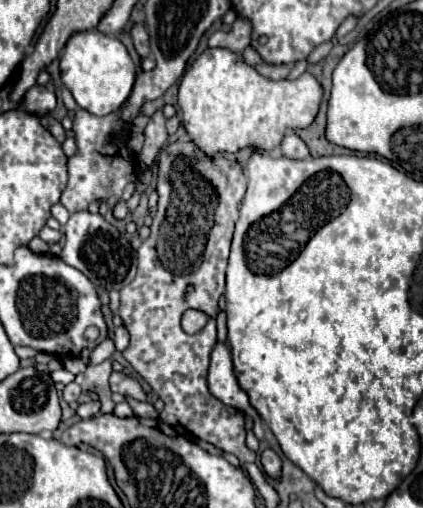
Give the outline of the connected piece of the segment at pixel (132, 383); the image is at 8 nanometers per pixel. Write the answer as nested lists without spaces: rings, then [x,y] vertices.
[[[119,373],[119,387],[113,387],[113,391],[121,393],[125,397],[133,397],[137,401],[145,401],[145,391],[139,385],[139,381],[129,377],[129,375],[125,375],[125,373]]]

